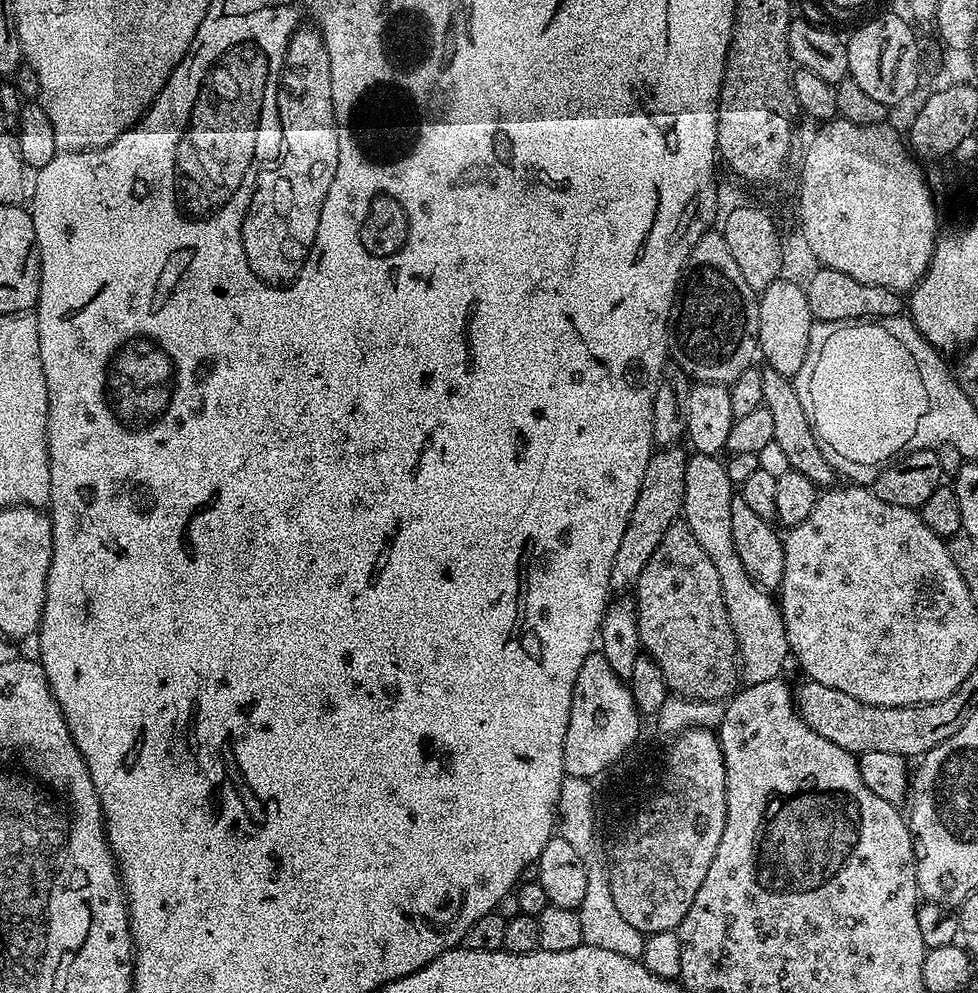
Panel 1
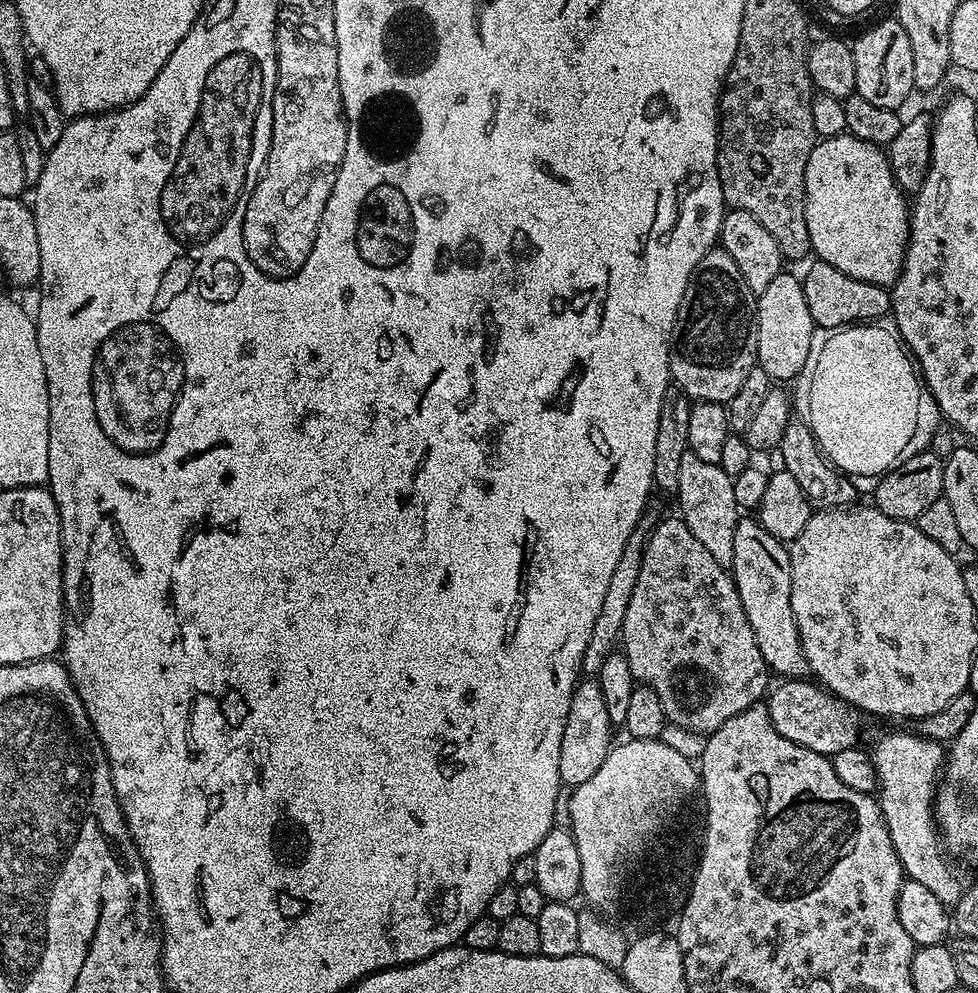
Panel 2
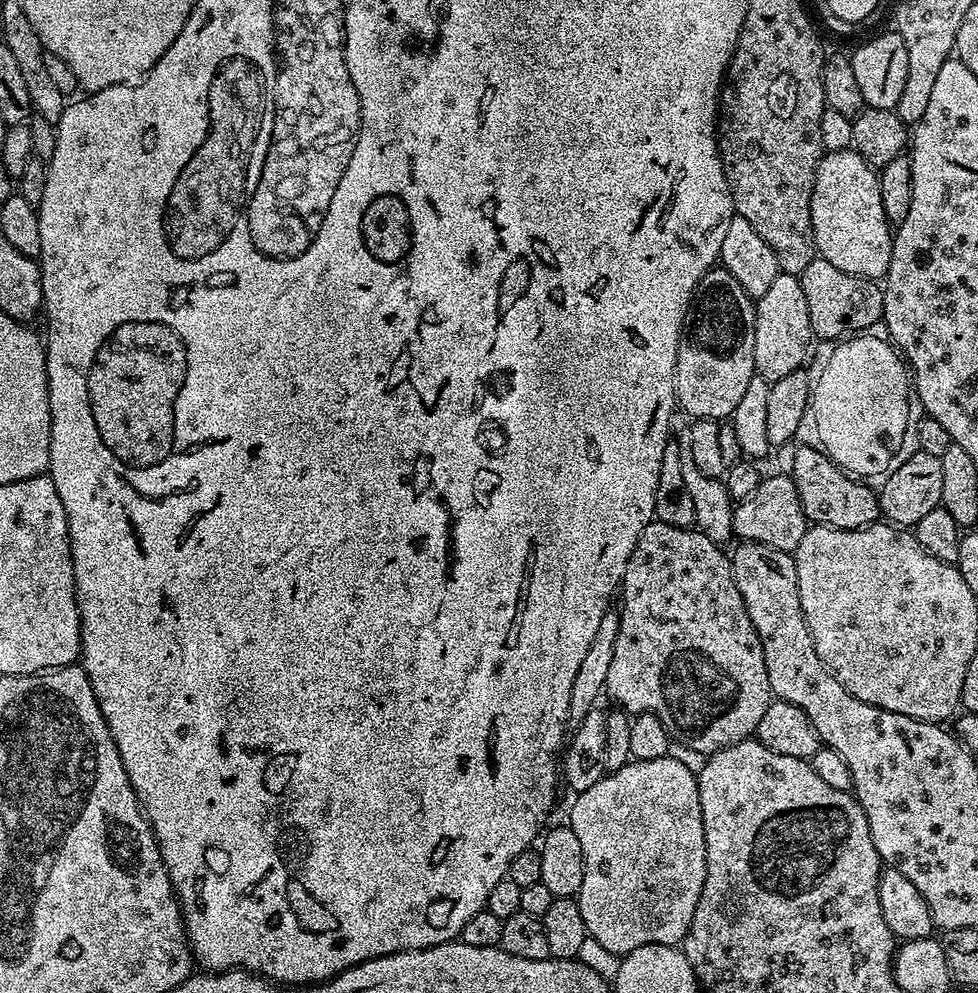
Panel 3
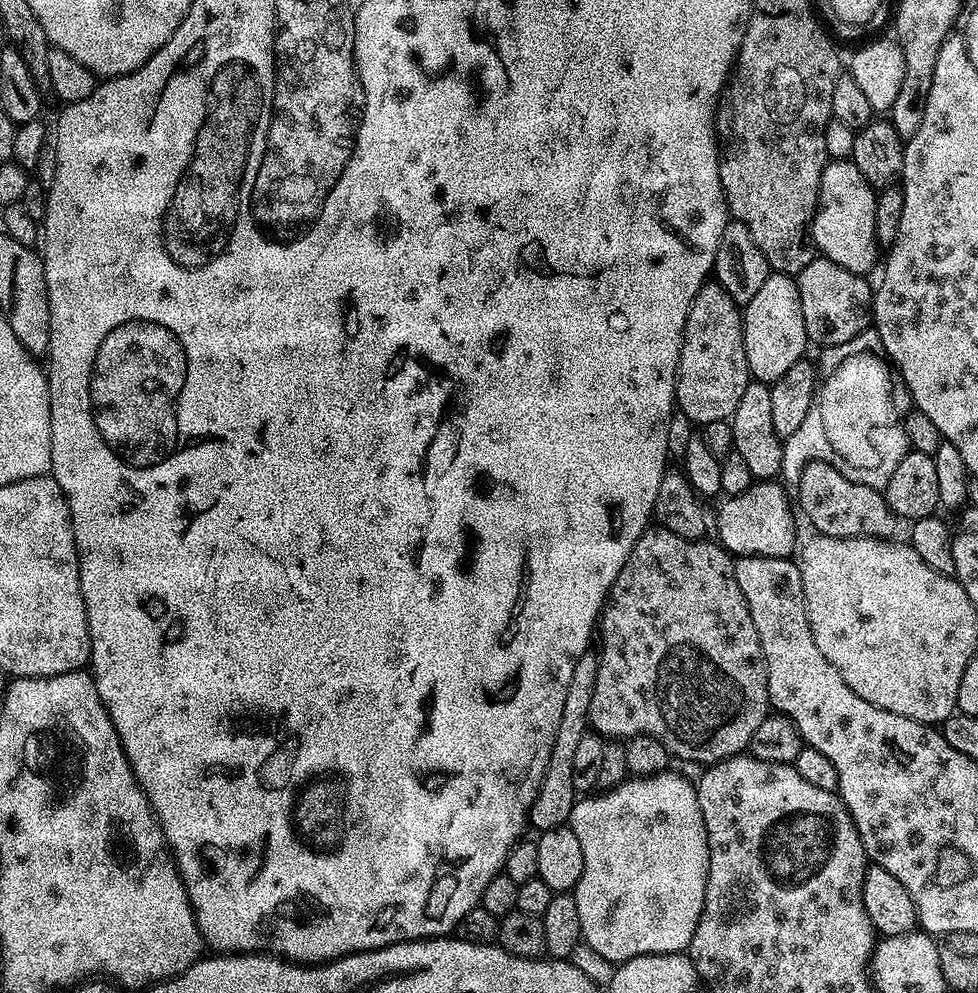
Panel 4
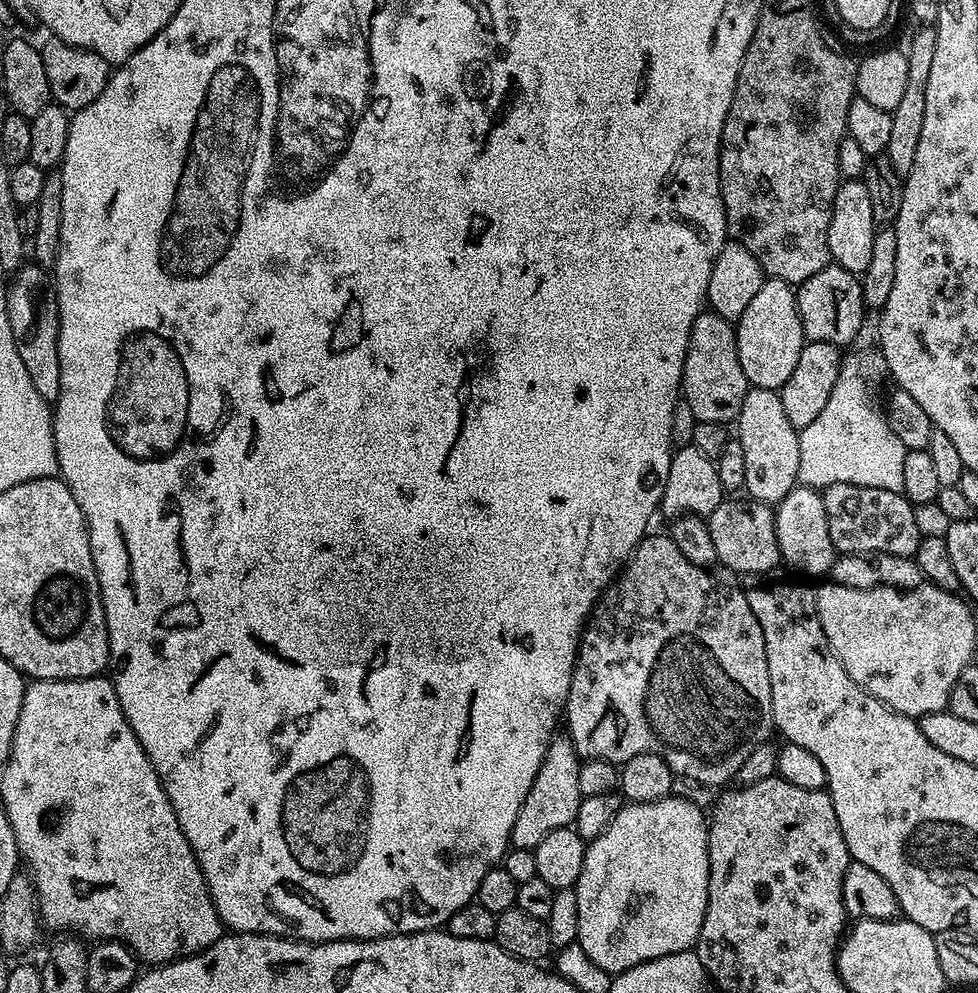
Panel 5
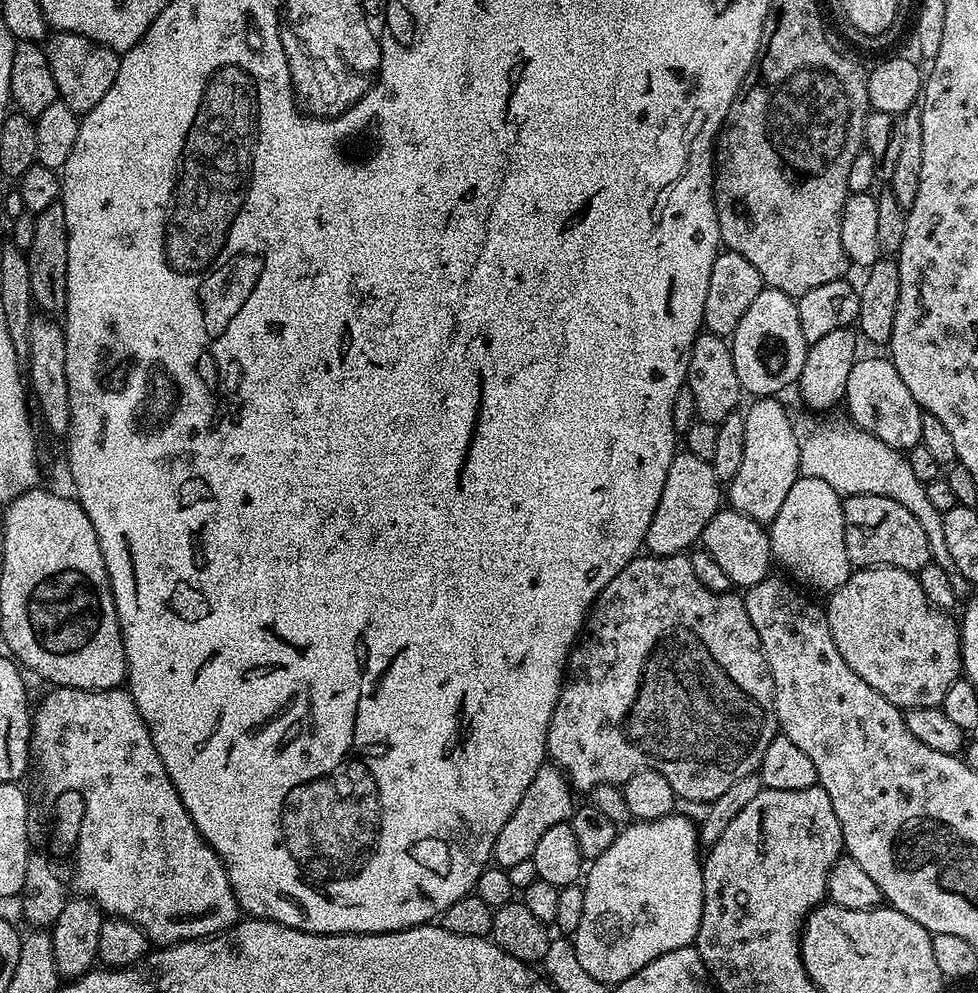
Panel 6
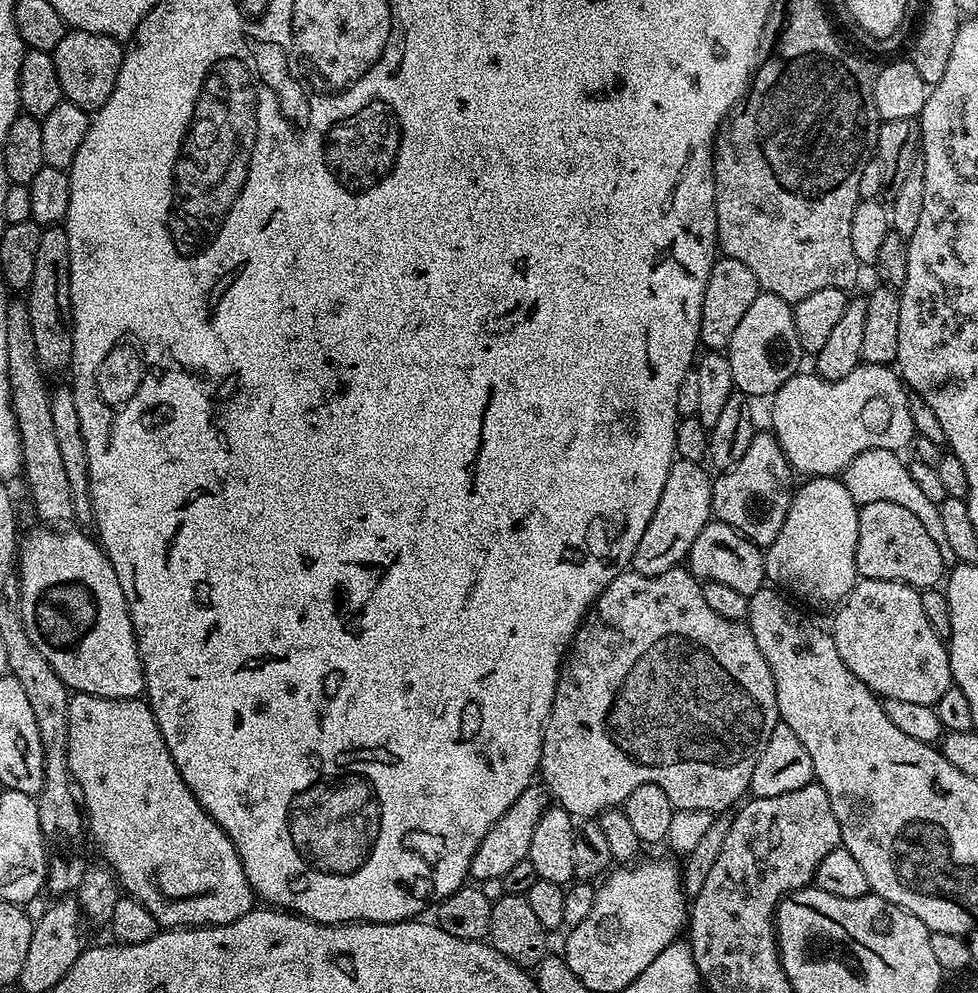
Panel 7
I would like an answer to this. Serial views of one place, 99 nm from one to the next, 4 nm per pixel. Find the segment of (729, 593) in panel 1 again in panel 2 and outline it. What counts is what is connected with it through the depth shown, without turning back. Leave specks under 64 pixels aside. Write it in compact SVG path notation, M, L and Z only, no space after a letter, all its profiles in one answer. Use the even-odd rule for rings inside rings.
M688 451L682 454L678 473L678 490L675 499L680 499L678 515L690 526L690 534L706 546L706 551L714 557L723 568L731 569L732 551L734 550L734 526L738 519L738 509L734 502L732 477L714 462L702 462L698 454Z

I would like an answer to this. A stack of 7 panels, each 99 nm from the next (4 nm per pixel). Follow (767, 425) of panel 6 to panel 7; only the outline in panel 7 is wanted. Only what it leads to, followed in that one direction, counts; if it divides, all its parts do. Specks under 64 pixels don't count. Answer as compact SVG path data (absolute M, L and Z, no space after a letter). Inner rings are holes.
M757 431L756 437L750 442L750 447L746 450L746 458L738 462L736 468L731 468L723 473L719 478L713 479L712 482L712 514L715 519L721 520L723 524L729 524L730 527L736 528L748 540L753 540L755 544L767 546L772 544L786 521L786 514L790 508L792 495L794 491L794 469L788 463L786 454L782 446L777 442L776 437L771 431Z

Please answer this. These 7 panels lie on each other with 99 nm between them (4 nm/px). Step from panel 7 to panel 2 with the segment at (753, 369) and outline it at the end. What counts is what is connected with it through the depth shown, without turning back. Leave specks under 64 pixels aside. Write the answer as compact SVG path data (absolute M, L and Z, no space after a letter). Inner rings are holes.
M782 270L758 293L756 302L756 325L758 326L758 350L756 363L774 382L795 381L806 363L810 351L811 334L814 329L810 318L810 306L806 306L806 294L801 277L791 276Z

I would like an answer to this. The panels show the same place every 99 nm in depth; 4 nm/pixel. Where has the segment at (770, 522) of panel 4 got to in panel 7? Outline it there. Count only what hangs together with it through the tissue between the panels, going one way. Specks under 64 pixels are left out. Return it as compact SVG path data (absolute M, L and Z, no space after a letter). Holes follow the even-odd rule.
M713 518L702 534L694 538L694 546L690 546L686 557L686 567L701 582L722 582L722 586L730 586L730 590L738 590L738 594L751 598L758 589L765 587L764 560L761 545L746 539L729 524Z

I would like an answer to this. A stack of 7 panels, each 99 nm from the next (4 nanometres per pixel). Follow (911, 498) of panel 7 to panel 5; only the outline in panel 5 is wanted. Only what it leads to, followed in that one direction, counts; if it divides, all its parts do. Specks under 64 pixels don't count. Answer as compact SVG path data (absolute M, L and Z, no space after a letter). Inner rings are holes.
M842 383L844 388L837 388L836 396L830 394L830 402L818 414L820 420L828 420L832 428L836 428L836 436L840 440L832 440L832 456L840 456L840 460L832 460L832 464L812 464L812 428L806 426L808 432L799 429L800 461L798 462L798 481L801 485L815 485L816 476L824 476L825 485L846 482L856 484L860 488L881 488L891 492L902 493L902 462L905 446L890 430L885 415L876 409L874 400L864 400L864 392L860 392L862 384Z

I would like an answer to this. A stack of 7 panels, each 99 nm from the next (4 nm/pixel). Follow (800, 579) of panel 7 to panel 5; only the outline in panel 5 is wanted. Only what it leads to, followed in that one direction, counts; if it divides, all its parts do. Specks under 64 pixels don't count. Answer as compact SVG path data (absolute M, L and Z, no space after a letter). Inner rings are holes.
M797 486L775 509L775 532L781 559L812 576L827 575L836 561L836 551L826 522L823 495L813 487Z

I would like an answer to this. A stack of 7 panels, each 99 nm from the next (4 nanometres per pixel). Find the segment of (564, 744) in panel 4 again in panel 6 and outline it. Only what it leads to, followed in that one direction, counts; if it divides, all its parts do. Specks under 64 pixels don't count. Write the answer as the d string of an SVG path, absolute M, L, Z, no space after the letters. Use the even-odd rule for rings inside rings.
M545 762L538 770L538 774L534 774L534 782L530 782L526 794L522 794L522 802L518 802L514 814L506 818L506 826L498 830L498 838L494 838L492 860L495 867L507 870L517 862L531 860L542 834L546 834L550 826L565 823L572 816L574 811L572 796L574 797L574 789L568 783L564 769L551 762Z

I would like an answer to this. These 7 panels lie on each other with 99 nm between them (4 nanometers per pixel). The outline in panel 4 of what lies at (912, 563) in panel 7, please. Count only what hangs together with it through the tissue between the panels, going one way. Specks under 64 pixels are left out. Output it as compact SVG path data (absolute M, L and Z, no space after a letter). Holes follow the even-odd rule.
M810 461L802 470L801 480L794 486L794 500L802 516L804 511L805 518L816 527L819 535L834 538L869 536L875 540L887 540L897 535L898 517L884 501L883 491L851 480L847 472L840 472L825 461Z

